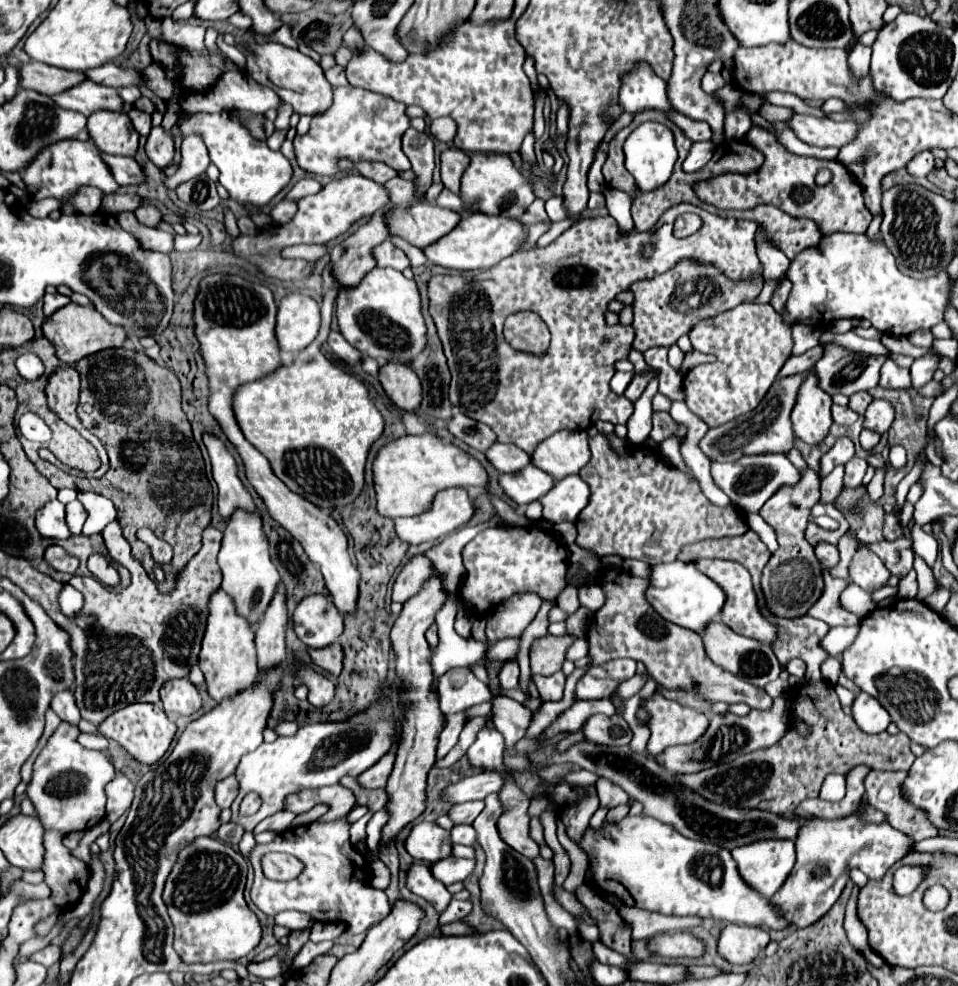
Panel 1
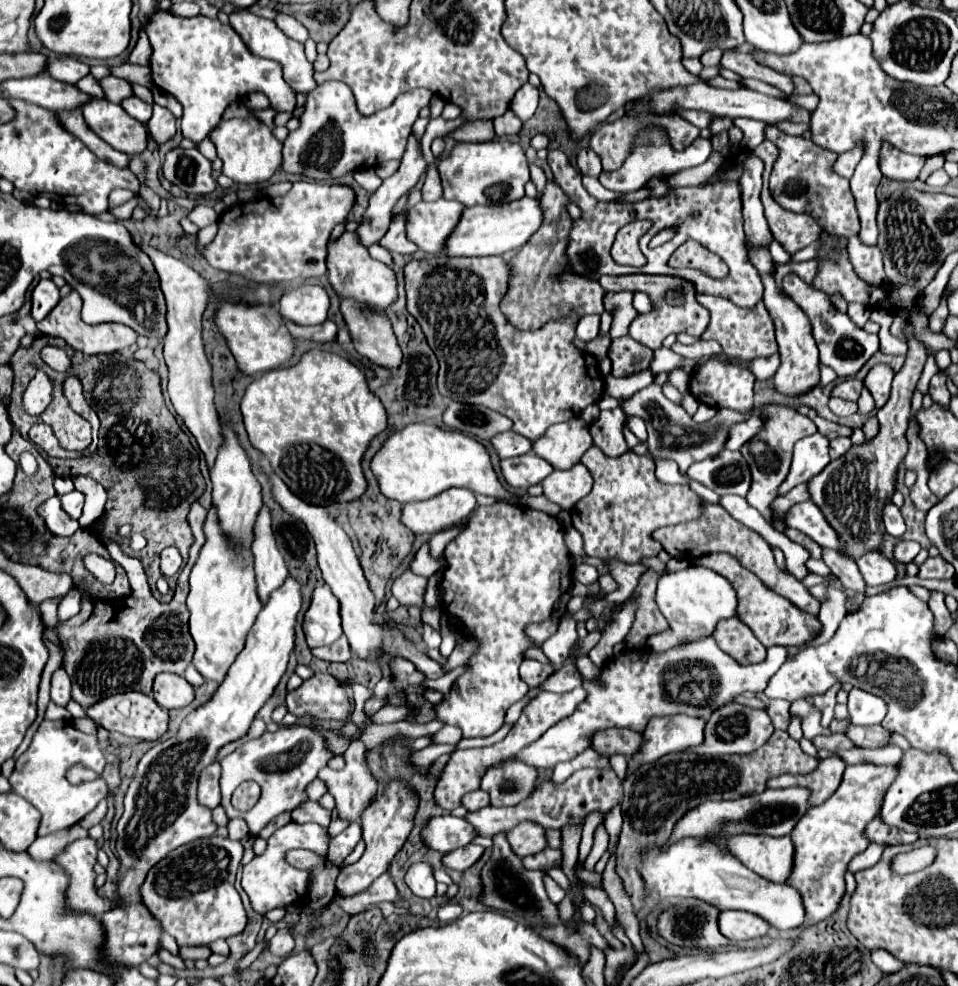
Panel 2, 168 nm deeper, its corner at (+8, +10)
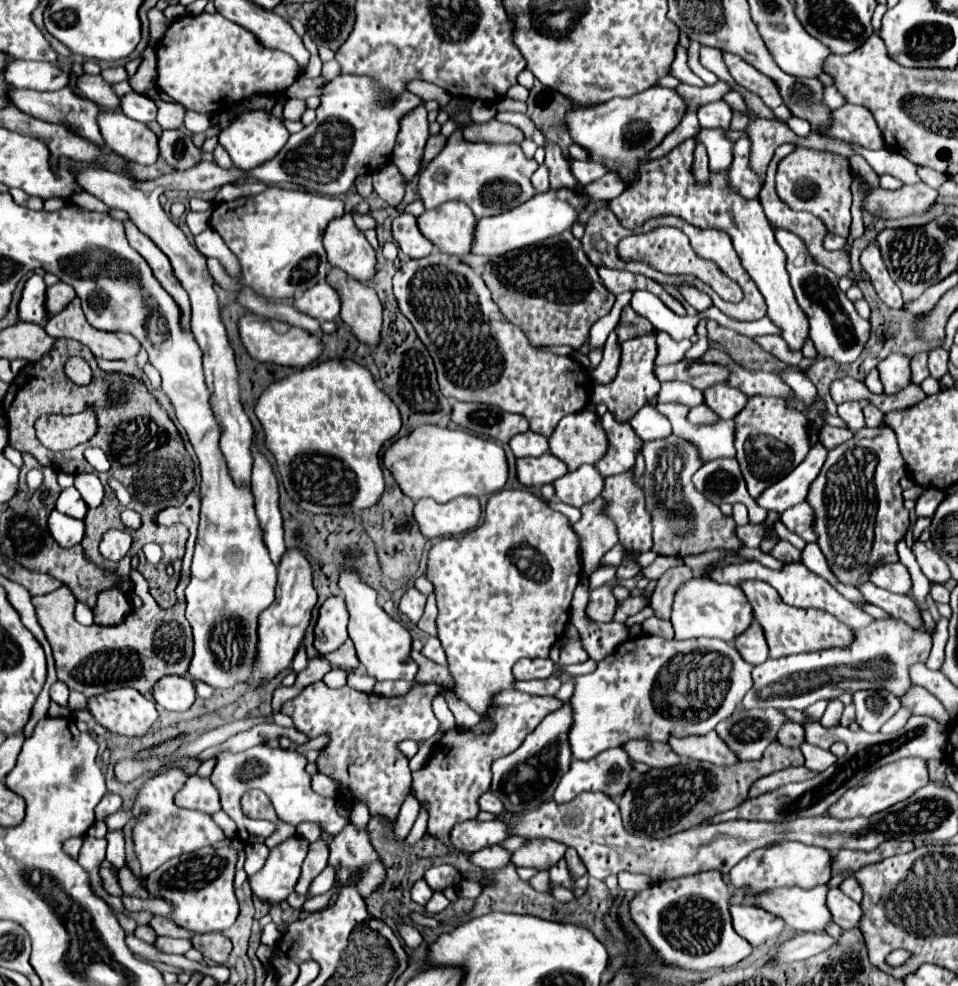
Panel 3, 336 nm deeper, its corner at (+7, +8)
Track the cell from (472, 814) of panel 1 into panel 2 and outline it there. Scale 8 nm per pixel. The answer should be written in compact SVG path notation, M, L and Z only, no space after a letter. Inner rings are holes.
M482 789L464 795L464 801L462 801L462 807L466 807L468 811L478 811L478 809L482 809L486 805L490 805L490 797Z

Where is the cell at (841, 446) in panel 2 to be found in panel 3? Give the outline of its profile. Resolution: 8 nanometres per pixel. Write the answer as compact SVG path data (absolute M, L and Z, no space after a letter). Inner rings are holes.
M823 425L819 431L819 443L825 449L833 449L845 441L849 441L853 437L853 433L849 429L839 429L839 427L831 427L831 425Z

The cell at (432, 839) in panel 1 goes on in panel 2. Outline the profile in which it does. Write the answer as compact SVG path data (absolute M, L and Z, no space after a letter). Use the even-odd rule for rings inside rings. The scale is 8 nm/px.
M440 815L428 819L424 829L420 831L420 837L426 847L436 849L440 853L450 853L458 847L468 845L476 837L476 831L464 819Z

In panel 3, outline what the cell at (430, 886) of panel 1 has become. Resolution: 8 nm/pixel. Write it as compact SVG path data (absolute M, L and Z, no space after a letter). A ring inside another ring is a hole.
M419 879L419 881L413 885L413 889L411 889L411 899L413 899L415 903L419 903L419 905L425 905L425 903L431 899L431 895L433 895L433 891L431 891L431 887L429 887L423 879Z

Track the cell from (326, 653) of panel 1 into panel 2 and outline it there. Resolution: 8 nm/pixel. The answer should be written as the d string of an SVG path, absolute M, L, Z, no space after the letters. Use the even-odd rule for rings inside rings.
M342 635L336 643L328 647L316 647L312 649L312 655L324 661L348 661L350 659L350 649L348 649L348 639Z

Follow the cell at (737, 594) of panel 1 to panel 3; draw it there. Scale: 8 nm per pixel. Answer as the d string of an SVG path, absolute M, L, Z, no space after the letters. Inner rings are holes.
M747 581L741 585L741 589L745 591L745 595L755 611L757 623L765 629L765 637L767 637L773 659L779 659L785 655L795 655L795 653L831 649L831 647L849 647L849 643L853 643L853 629L827 611L791 607L791 605L783 603L779 593L771 585L767 585L763 581Z

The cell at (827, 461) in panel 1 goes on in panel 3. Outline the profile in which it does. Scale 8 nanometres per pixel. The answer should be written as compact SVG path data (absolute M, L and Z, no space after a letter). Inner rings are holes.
M817 443L805 457L805 461L791 471L785 479L779 479L768 487L756 500L757 504L767 511L783 513L789 507L803 503L807 497L807 489L813 483L813 479L819 475L823 463L827 457L827 449Z

